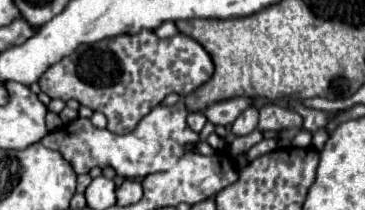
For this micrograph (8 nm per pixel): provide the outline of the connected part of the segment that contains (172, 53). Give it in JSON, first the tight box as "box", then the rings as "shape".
{"box":[38,30,214,134],"shape":[[[140,30],[136,36],[122,34],[112,40],[102,40],[96,46],[78,48],[72,56],[66,56],[58,64],[50,66],[38,84],[40,84],[42,92],[46,92],[50,98],[60,98],[64,102],[74,98],[80,104],[88,106],[90,110],[98,110],[98,112],[106,114],[110,132],[128,134],[168,94],[176,92],[180,96],[186,96],[188,92],[196,90],[200,84],[208,82],[212,72],[214,72],[214,66],[212,66],[208,52],[194,38],[190,38],[186,34],[176,34],[172,38],[158,38],[152,30]]]}

